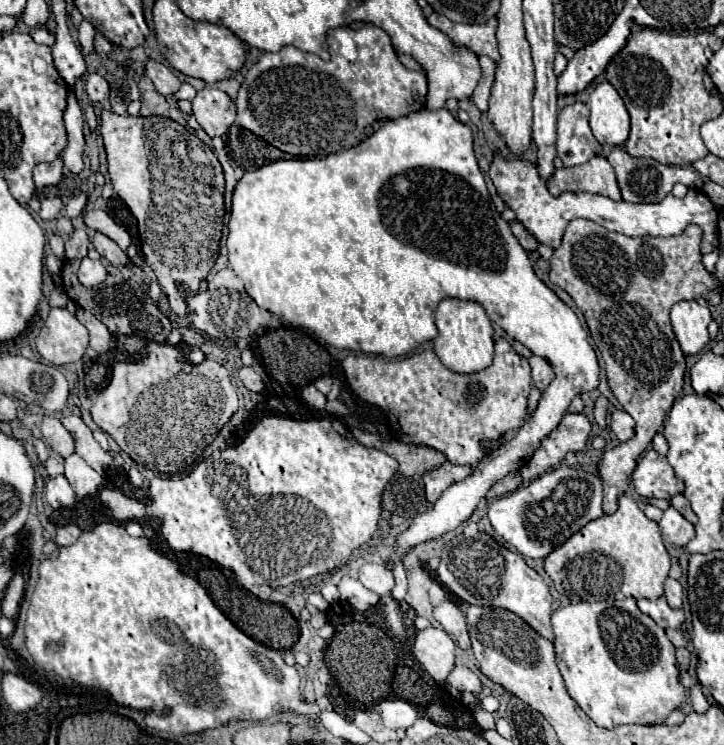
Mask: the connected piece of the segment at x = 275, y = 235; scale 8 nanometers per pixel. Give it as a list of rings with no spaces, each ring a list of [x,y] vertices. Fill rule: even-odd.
[[[425,108],[403,118],[387,120],[365,142],[337,154],[323,158],[275,160],[245,172],[231,198],[231,218],[227,228],[229,266],[245,282],[245,290],[257,306],[277,314],[294,328],[313,334],[329,346],[381,354],[387,358],[407,354],[435,338],[437,328],[433,312],[437,304],[443,298],[461,298],[481,304],[491,322],[501,326],[513,340],[527,346],[535,356],[545,358],[555,370],[555,380],[543,392],[537,410],[529,414],[515,438],[503,440],[495,452],[485,456],[485,460],[473,468],[471,476],[447,488],[429,512],[415,516],[413,524],[397,536],[399,550],[385,564],[387,568],[393,568],[395,560],[407,550],[425,540],[439,538],[467,520],[495,482],[519,470],[519,466],[531,458],[541,440],[561,422],[571,400],[581,392],[595,390],[599,384],[595,350],[591,348],[577,314],[533,272],[527,252],[491,204],[483,174],[473,154],[471,128],[457,122],[445,108]],[[381,204],[389,204],[391,234]]]

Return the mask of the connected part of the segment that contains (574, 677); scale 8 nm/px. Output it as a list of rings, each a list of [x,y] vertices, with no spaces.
[[[635,598],[569,604],[553,612],[551,624],[555,632],[555,658],[565,680],[565,688],[597,726],[617,728],[623,724],[661,724],[685,702],[685,688],[679,682],[675,646],[665,636],[665,630],[637,608]]]

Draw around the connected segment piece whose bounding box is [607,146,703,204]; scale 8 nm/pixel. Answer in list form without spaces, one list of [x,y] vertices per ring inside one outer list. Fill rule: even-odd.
[[[615,146],[609,154],[607,154],[609,164],[615,168],[617,174],[617,184],[621,188],[621,196],[625,202],[647,202],[647,204],[655,204],[661,202],[673,188],[673,184],[681,182],[693,190],[701,190],[703,180],[701,174],[695,172],[689,166],[665,166],[659,164],[657,160],[637,160],[631,154],[627,154],[627,150],[623,146]]]

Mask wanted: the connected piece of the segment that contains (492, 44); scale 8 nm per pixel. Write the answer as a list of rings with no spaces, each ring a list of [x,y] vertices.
[[[433,12],[427,18],[427,22],[431,26],[439,28],[441,32],[445,32],[455,44],[471,48],[477,56],[487,54],[489,58],[493,58],[495,62],[499,62],[497,40],[495,40],[495,26],[497,26],[495,18],[491,18],[491,22],[483,24],[483,26],[475,26],[475,24],[455,24],[449,18],[445,18],[443,14]]]

